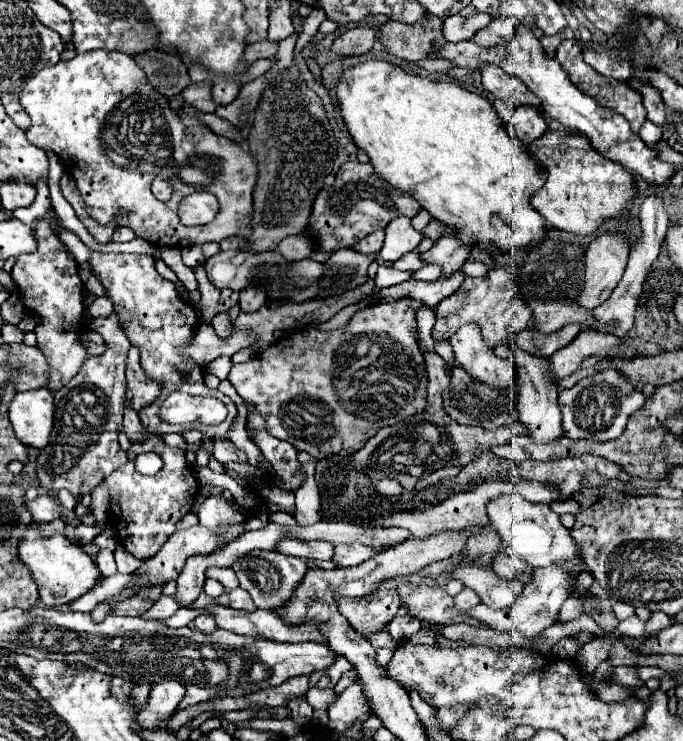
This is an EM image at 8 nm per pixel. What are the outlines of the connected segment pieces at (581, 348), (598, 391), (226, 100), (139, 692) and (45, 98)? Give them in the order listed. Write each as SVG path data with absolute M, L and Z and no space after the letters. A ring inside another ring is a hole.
M583 329L579 333L579 337L575 337L565 349L559 349L553 357L551 357L551 371L555 373L555 379L563 379L569 377L577 371L577 367L589 359L595 353L603 353L613 349L619 343L619 339L615 335L609 333L599 333L599 331L591 331L591 329Z
M603 371L591 379L579 381L571 389L559 391L559 407L563 433L571 439L595 439L609 441L623 433L627 419L645 403L643 391L639 391L621 371Z
M217 81L213 85L213 101L217 105L229 105L237 95L239 95L239 89L241 85L235 83L235 81Z
M139 683L139 687L135 687L133 689L133 693L131 693L131 697L135 699L135 705L137 705L137 711L141 709L141 705L145 705L145 701L147 701L147 697L149 697L149 685L147 683Z
M93 49L93 51L87 51L87 53L77 53L73 59L69 61L59 61L57 65L53 67L45 67L41 69L33 79L29 79L21 91L21 107L25 109L25 113L31 117L31 127L27 129L27 137L29 141L33 141L33 145L41 147L41 149L51 149L57 153L57 157L61 159L65 171L77 181L77 189L81 189L81 195L85 197L85 205L87 205L87 211L93 215L93 219L97 219L99 223L109 223L111 217L115 215L117 209L123 209L125 215L121 217L119 225L125 225L129 229L135 231L137 237L157 245L157 247L189 247L189 245L201 245L201 243L207 243L207 241L215 241L215 243L221 243L223 239L229 239L229 237L243 237L247 239L251 235L251 215L253 215L253 187L255 187L255 173L257 173L257 163L255 159L251 157L251 153L239 145L239 143L233 143L231 139L223 137L223 135L215 135L213 131L209 133L209 127L205 123L201 123L199 119L195 117L189 117L189 115L181 115L181 113L173 113L171 107L169 107L169 99L163 97L161 93L157 93L151 83L147 81L145 73L141 71L141 67L135 63L135 59L127 53L121 53L121 51L107 51L107 49ZM155 177L161 177L165 181L171 183L173 187L173 195L169 201L159 201L155 199L155 195L151 193L151 183ZM195 191L209 191L217 197L219 201L219 213L217 217L207 223L207 225L199 225L199 227L185 227L179 223L177 219L177 205L179 201L189 195L189 193L195 193Z

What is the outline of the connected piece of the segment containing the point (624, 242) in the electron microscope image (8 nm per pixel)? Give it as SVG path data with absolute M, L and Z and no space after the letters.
M603 233L589 243L585 289L577 299L581 305L593 309L611 295L625 273L629 249L629 239L623 233Z

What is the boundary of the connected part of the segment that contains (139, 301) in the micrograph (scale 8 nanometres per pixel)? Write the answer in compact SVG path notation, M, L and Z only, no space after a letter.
M89 249L89 253L91 253L91 257L89 257L91 273L101 281L101 285L105 287L105 295L113 301L113 307L115 307L115 313L119 315L123 333L127 335L131 345L135 345L139 349L141 369L145 373L145 377L161 385L159 399L139 411L139 419L141 419L143 427L149 433L159 435L159 437L167 435L167 433L181 435L189 429L195 429L193 425L165 425L163 421L157 419L165 397L173 391L185 391L189 395L217 397L219 401L223 401L227 405L229 417L225 419L225 423L221 423L217 427L201 427L201 429L207 429L207 431L203 431L203 435L209 437L211 441L229 439L227 433L237 417L237 405L227 395L223 395L219 389L207 387L205 379L203 379L205 367L199 365L195 359L191 359L185 353L185 347L193 343L191 327L197 327L197 323L199 323L195 307L185 303L179 297L175 285L157 273L153 257L139 255L139 253L101 253L95 249Z

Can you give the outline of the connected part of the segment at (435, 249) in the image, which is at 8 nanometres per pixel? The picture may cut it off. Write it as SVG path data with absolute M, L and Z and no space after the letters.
M451 231L447 235L443 235L441 239L437 239L435 245L427 253L421 253L421 259L427 263L443 265L443 273L451 275L463 267L469 253L471 253L471 245L463 243L457 237L457 233Z

